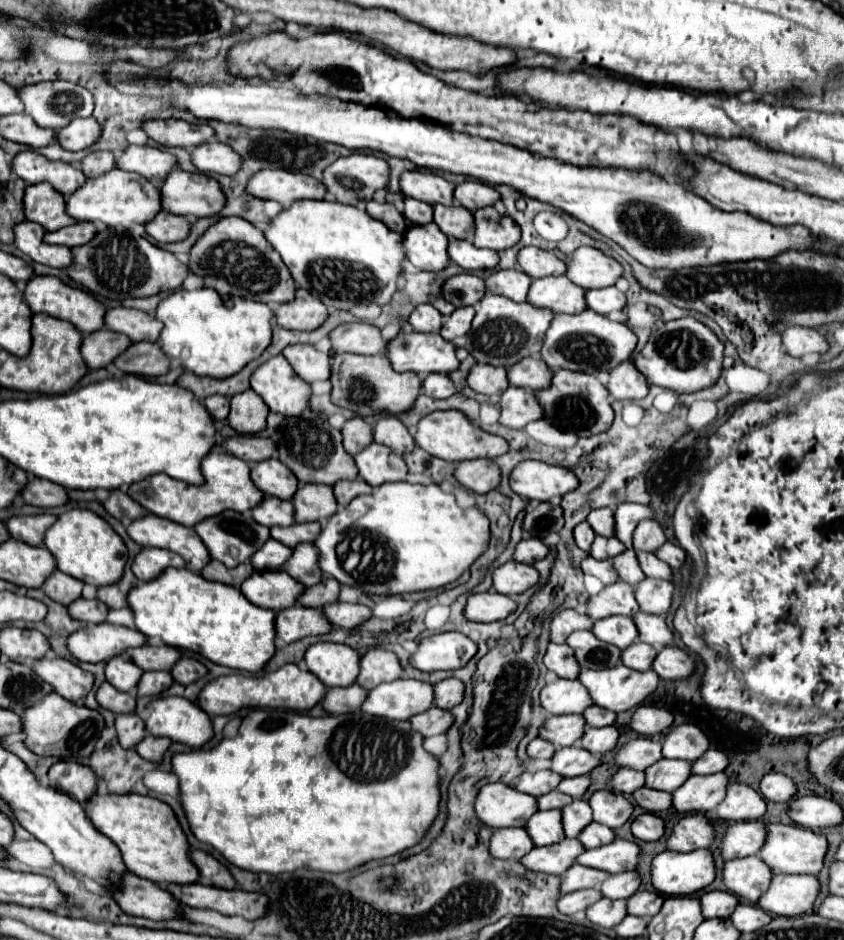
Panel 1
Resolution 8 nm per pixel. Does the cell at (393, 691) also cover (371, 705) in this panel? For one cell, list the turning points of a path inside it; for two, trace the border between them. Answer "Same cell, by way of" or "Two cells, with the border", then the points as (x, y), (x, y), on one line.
Same cell, by way of (377, 693)

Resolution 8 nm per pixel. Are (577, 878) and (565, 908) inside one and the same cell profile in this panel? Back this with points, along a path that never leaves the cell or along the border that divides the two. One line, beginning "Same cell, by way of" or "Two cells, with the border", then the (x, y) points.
Two cells, with the border (561, 895), (569, 894), (570, 892), (575, 892), (576, 890), (581, 889), (599, 888)

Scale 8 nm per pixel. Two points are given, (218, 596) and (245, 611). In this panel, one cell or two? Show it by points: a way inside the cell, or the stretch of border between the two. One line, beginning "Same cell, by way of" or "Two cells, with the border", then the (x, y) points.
Same cell, by way of (232, 601)

